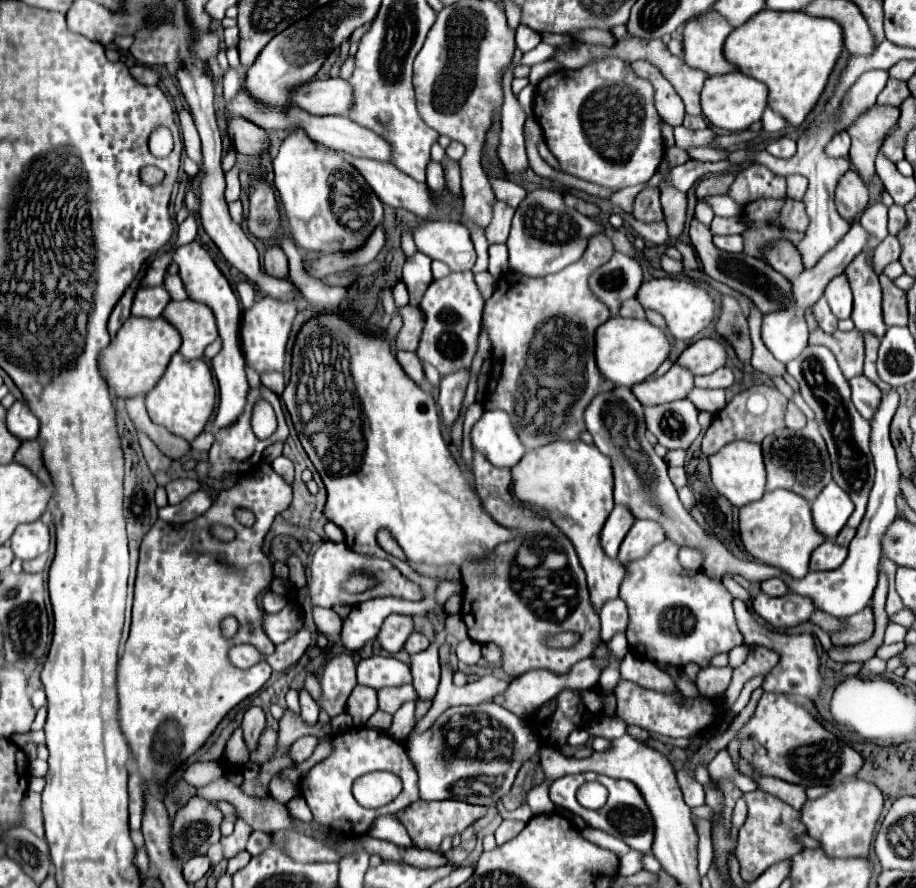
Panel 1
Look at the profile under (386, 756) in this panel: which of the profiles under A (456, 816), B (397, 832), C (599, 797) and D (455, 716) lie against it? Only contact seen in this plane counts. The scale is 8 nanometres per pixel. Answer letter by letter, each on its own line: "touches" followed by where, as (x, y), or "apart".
A: touches (407, 806)
B: touches (378, 817)
C: apart
D: touches (415, 768)

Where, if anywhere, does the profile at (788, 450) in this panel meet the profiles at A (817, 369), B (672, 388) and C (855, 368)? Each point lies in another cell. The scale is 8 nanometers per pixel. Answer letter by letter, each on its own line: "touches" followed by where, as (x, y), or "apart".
A: touches (826, 448)
B: apart
C: apart

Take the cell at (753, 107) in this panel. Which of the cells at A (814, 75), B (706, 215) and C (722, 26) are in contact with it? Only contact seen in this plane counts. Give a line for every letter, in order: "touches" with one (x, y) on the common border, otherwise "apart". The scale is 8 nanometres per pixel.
A: touches (757, 81)
B: apart
C: touches (722, 74)

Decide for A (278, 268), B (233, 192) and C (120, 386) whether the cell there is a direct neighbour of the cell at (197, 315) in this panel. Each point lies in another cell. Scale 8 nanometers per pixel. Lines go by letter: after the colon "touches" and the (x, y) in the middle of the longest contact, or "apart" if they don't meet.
A: apart
B: apart
C: touches (175, 329)

